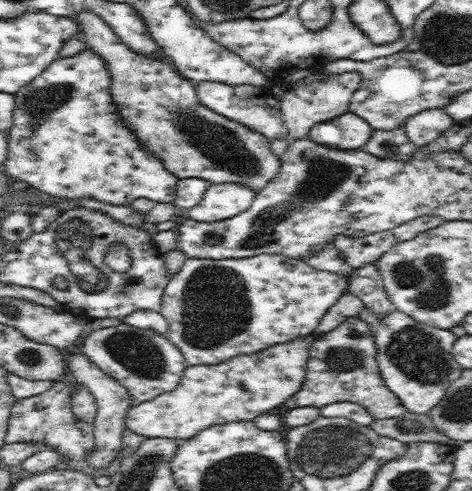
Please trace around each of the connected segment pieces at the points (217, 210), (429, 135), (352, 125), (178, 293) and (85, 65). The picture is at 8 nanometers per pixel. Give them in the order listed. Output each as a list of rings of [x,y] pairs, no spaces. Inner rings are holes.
[[[212,184],[202,200],[188,214],[198,222],[216,222],[235,217],[248,210],[256,192],[242,184]]]
[[[440,109],[424,110],[408,118],[403,124],[410,142],[420,150],[429,142],[435,141],[443,132],[450,129],[455,121]]]
[[[346,112],[324,123],[316,123],[308,138],[337,149],[359,149],[370,140],[373,128],[360,116]]]
[[[283,254],[250,258],[187,258],[163,292],[161,313],[168,324],[166,336],[184,355],[187,366],[215,365],[239,354],[262,349],[314,333],[328,309],[346,292],[347,276],[315,269],[306,261]]]
[[[86,48],[76,56],[53,61],[44,73],[14,93],[16,108],[9,128],[8,156],[1,169],[19,181],[51,196],[67,199],[92,197],[100,202],[130,205],[137,198],[173,203],[179,179],[164,168],[122,121],[110,94],[110,71],[100,55]]]

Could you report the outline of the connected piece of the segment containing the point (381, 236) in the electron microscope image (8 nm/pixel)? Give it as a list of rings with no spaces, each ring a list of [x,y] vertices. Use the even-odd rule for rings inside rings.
[[[384,230],[368,236],[352,238],[338,235],[334,244],[341,252],[344,260],[352,268],[358,268],[368,263],[376,263],[377,260],[396,242],[392,230]]]

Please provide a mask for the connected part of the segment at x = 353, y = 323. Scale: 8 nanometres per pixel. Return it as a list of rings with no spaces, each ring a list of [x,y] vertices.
[[[348,317],[334,330],[316,336],[309,348],[304,384],[298,392],[295,392],[287,401],[283,402],[282,410],[294,410],[303,406],[312,406],[320,409],[333,402],[356,402],[366,408],[375,419],[402,416],[407,411],[407,408],[401,405],[397,395],[385,385],[377,363],[376,351],[373,330],[362,319],[357,317]]]

